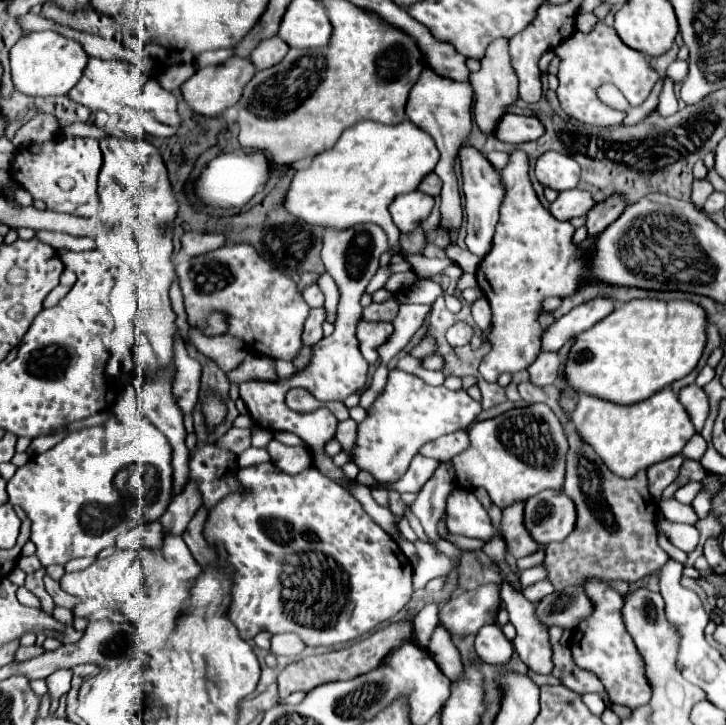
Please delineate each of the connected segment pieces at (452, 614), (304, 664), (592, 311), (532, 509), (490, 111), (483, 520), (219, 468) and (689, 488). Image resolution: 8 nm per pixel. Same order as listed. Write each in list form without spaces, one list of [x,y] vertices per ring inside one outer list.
[[[482,585],[474,591],[452,597],[440,611],[440,625],[452,637],[476,635],[482,625],[496,619],[500,605],[498,587]]]
[[[390,623],[388,627],[372,633],[368,639],[362,639],[346,649],[340,651],[330,651],[324,655],[314,655],[314,657],[306,657],[300,659],[296,663],[290,663],[284,667],[284,671],[278,675],[278,689],[280,689],[280,699],[286,699],[288,695],[292,695],[292,691],[300,691],[300,689],[314,689],[318,685],[330,683],[330,681],[348,681],[354,677],[360,677],[362,673],[368,673],[370,669],[376,669],[380,665],[380,661],[388,655],[390,649],[394,649],[398,645],[398,641],[412,637],[412,625],[410,623]]]
[[[594,299],[594,301],[574,307],[568,315],[556,319],[552,325],[548,325],[548,329],[544,329],[540,337],[542,351],[558,353],[568,341],[572,341],[582,331],[596,325],[612,309],[614,309],[614,303],[610,299]]]
[[[542,491],[526,501],[524,525],[538,545],[564,541],[574,523],[574,503],[562,491]]]
[[[500,37],[492,41],[486,49],[486,57],[482,59],[482,69],[478,73],[470,73],[470,85],[474,89],[474,119],[484,133],[492,133],[496,121],[504,113],[504,105],[512,105],[518,99],[518,77],[512,71],[510,53],[508,53],[508,39]]]
[[[454,487],[446,499],[446,515],[450,523],[450,533],[478,539],[492,539],[494,527],[490,523],[488,513],[476,499],[476,495],[468,489]]]
[[[214,443],[196,451],[190,461],[190,477],[198,481],[198,489],[208,509],[214,507],[224,495],[238,489],[238,469],[238,457],[230,451],[214,447]]]
[[[686,483],[684,487],[680,487],[680,489],[676,491],[676,495],[674,495],[674,497],[676,497],[680,503],[692,503],[700,489],[702,489],[702,485],[700,485],[700,483]]]

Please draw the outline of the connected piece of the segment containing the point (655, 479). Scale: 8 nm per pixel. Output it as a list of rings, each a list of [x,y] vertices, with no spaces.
[[[682,454],[674,455],[670,457],[668,461],[660,461],[656,465],[652,465],[650,469],[646,469],[648,473],[648,487],[650,487],[650,493],[656,501],[660,501],[660,495],[662,491],[678,477],[678,469],[682,465],[684,457]]]

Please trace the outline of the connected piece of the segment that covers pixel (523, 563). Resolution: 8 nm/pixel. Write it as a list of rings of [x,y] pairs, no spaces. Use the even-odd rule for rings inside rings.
[[[540,547],[540,549],[538,549],[534,555],[528,555],[528,557],[518,559],[518,569],[522,571],[522,569],[536,567],[536,565],[540,565],[540,563],[542,563],[542,559],[544,559],[544,547]]]

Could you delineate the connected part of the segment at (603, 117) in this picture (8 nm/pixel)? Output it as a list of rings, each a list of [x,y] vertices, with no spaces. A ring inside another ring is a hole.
[[[602,21],[596,23],[590,33],[574,31],[570,39],[562,41],[554,49],[554,53],[560,57],[560,65],[558,65],[560,87],[556,89],[560,107],[568,117],[578,119],[582,123],[590,123],[590,125],[612,127],[612,125],[620,125],[622,119],[626,117],[624,111],[612,109],[598,99],[598,95],[596,95],[598,87],[602,87],[604,83],[616,85],[622,91],[622,95],[626,97],[626,101],[632,107],[638,107],[648,99],[652,87],[660,79],[660,75],[650,67],[648,57],[644,53],[638,53],[636,49],[630,49],[618,37],[618,33]]]

